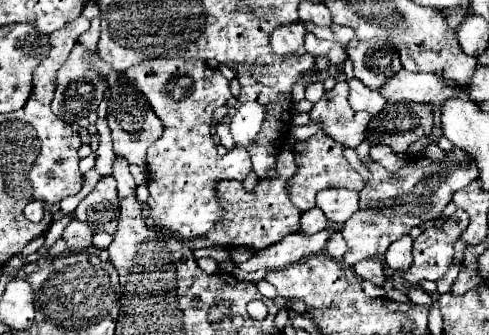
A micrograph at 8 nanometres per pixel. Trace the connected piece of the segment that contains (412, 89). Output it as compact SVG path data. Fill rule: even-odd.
M400 70L386 82L386 86L378 88L378 92L388 100L388 102L402 102L402 100L412 100L412 102L430 102L434 104L434 128L430 135L431 140L439 139L442 135L440 120L440 104L444 98L452 98L458 94L456 88L448 86L440 74L428 74L428 72L406 72Z

